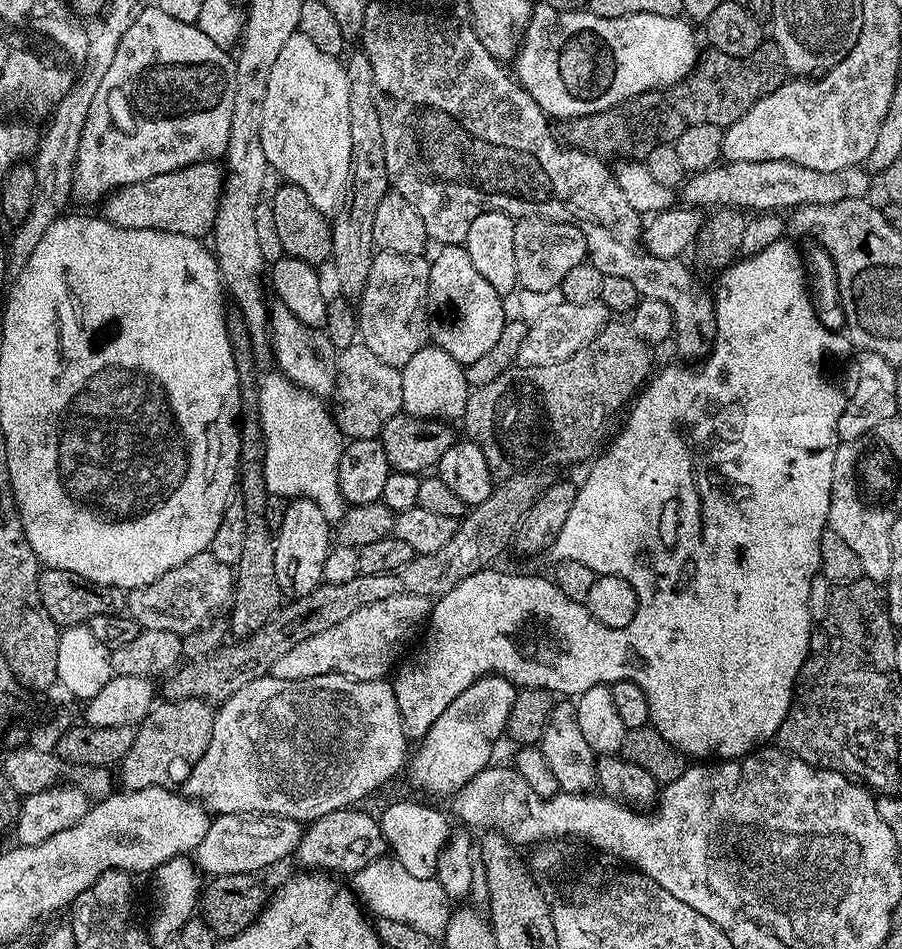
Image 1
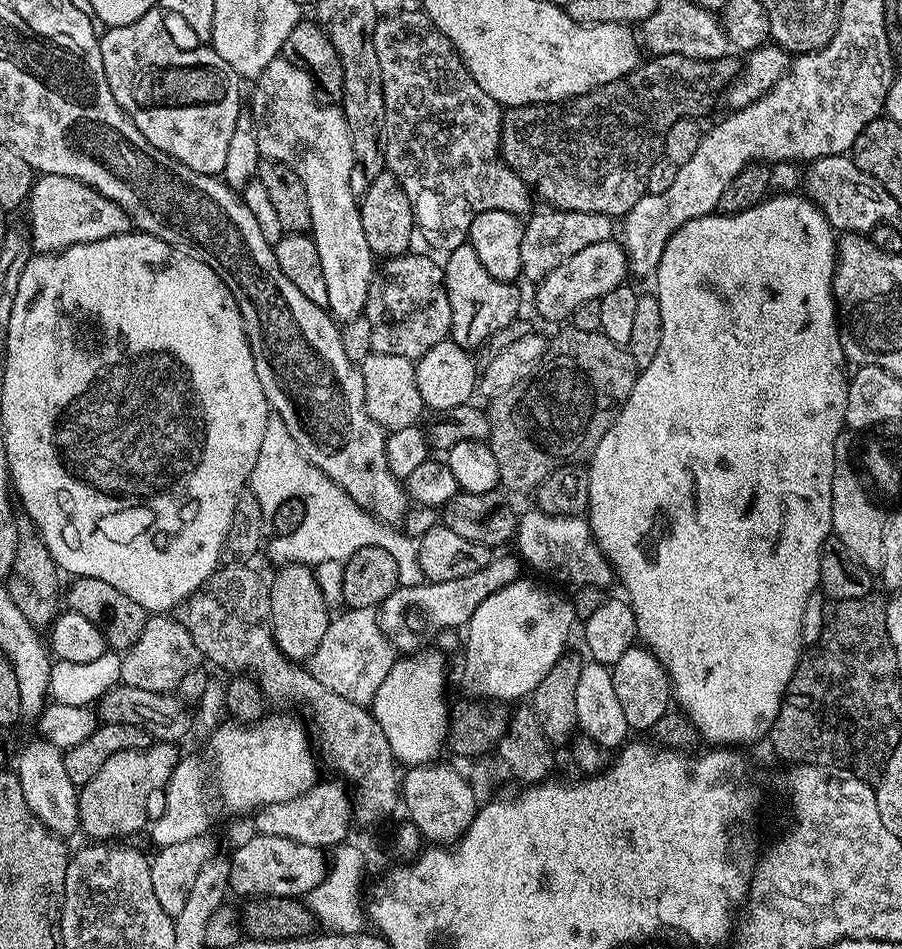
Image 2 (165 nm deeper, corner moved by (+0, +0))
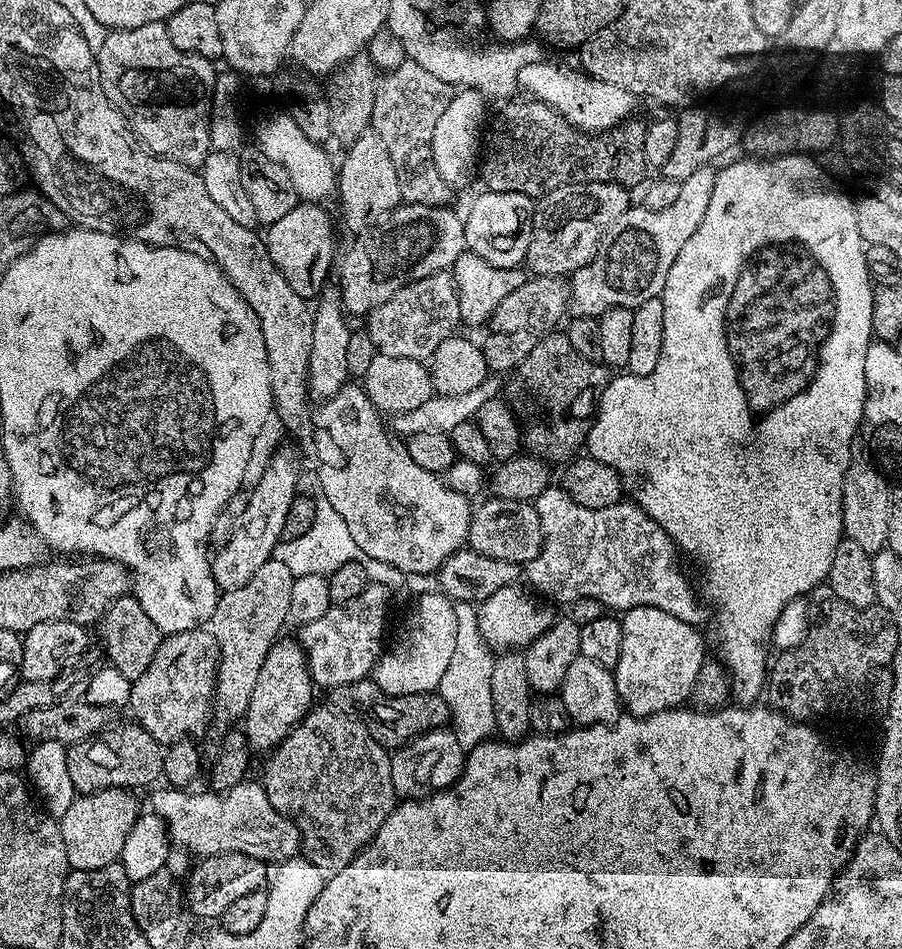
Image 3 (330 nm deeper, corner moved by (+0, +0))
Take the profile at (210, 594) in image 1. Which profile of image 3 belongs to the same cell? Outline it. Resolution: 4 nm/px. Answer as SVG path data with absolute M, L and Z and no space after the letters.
M328 706L309 710L300 723L292 727L292 733L272 749L267 760L268 769L262 783L270 802L282 815L292 817L300 831L303 855L325 874L345 868L375 838L382 822L386 822L398 803L390 778L392 757L389 749L379 744L359 720L343 716Z

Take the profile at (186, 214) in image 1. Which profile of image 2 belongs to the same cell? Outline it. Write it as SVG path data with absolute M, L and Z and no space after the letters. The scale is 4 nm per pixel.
M40 174L32 183L32 192L28 195L28 228L26 236L30 248L36 254L61 252L76 244L98 242L102 238L114 238L123 232L133 231L132 219L110 198L98 194L90 186L62 174Z

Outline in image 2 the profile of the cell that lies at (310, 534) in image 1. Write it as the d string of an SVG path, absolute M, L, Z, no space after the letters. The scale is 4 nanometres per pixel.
M288 564L281 567L277 576L270 580L270 618L272 619L272 637L278 650L287 660L307 661L322 642L330 623L330 609L318 590L316 573L306 564Z

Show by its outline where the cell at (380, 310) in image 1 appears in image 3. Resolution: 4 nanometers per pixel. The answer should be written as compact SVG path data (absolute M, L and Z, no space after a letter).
M451 271L413 279L393 296L386 298L382 306L372 309L366 323L370 342L374 342L379 355L431 361L434 350L438 350L438 342L446 342L446 338L450 338L462 324Z

